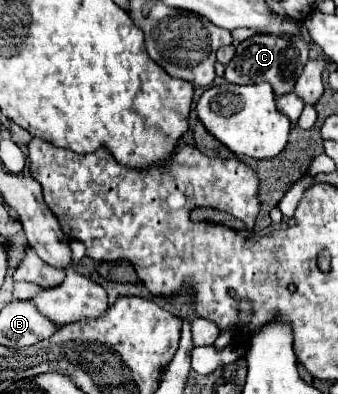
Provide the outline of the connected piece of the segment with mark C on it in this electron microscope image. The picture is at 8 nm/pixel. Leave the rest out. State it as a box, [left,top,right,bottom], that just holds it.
[226,35,308,95]

